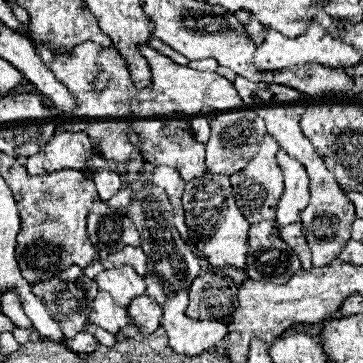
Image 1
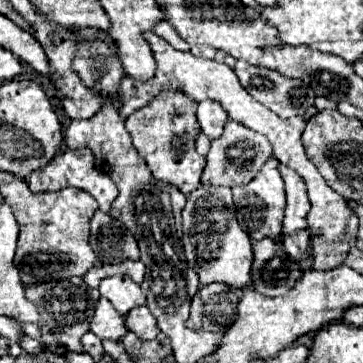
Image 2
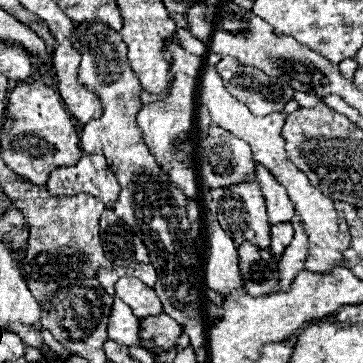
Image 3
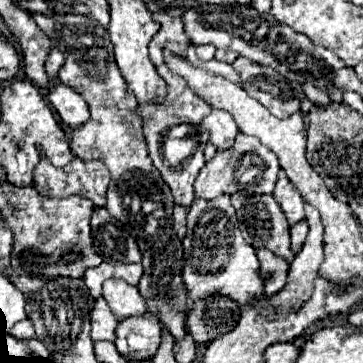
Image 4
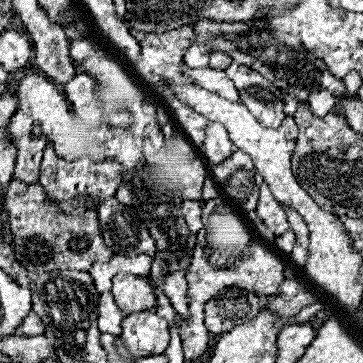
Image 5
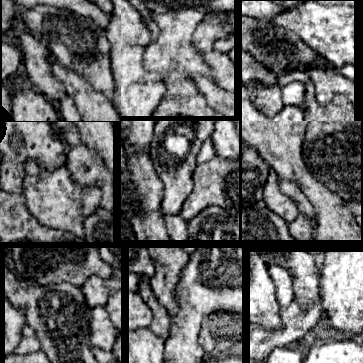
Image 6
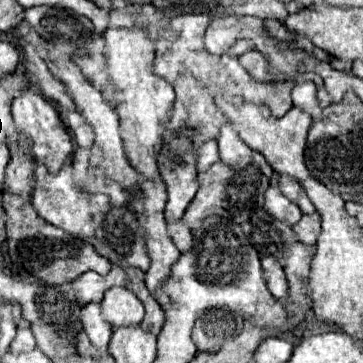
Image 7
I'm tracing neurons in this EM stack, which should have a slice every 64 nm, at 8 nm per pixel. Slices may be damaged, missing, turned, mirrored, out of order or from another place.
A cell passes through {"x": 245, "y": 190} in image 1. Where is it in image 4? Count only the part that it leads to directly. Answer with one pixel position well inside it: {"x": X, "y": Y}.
{"x": 264, "y": 226}

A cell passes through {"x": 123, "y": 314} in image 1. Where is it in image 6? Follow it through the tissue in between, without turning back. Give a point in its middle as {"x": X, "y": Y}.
{"x": 102, "y": 334}

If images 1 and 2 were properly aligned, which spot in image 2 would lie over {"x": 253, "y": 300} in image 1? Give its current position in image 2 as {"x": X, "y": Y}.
{"x": 254, "y": 310}

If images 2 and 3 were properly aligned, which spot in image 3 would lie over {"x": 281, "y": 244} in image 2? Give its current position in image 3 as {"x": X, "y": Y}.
{"x": 264, "y": 242}

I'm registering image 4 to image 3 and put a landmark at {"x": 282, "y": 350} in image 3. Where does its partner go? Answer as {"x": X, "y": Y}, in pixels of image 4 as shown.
{"x": 293, "y": 351}

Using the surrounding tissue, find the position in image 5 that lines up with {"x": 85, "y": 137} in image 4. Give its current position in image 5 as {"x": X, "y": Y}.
{"x": 98, "y": 125}

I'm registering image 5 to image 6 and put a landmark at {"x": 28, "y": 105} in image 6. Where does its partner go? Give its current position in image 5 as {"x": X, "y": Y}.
{"x": 38, "y": 95}

